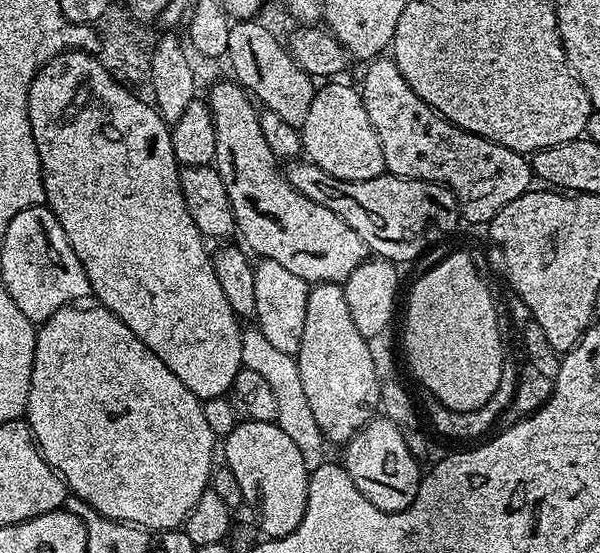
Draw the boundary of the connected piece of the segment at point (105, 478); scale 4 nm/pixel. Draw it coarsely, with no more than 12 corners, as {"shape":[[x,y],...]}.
{"shape":[[116,314],[37,329],[24,417],[67,489],[154,534],[216,437]]}

